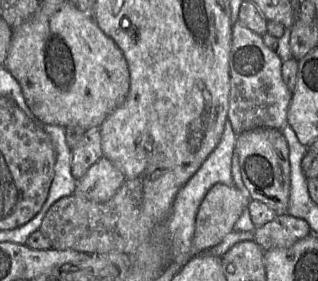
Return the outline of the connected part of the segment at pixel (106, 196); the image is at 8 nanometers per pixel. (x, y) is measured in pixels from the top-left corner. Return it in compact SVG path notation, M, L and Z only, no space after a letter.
M102 156L81 179L77 180L73 194L104 203L117 193L124 181L125 176L121 170L112 161Z

